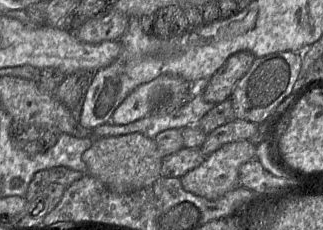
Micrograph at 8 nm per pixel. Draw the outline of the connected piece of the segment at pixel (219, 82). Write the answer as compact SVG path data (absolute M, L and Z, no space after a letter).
M248 51L231 55L211 76L202 96L205 101L219 104L228 99L237 82L251 67L255 56Z

